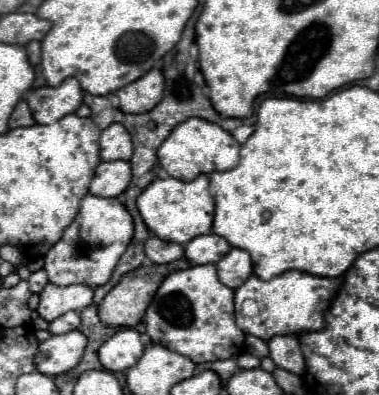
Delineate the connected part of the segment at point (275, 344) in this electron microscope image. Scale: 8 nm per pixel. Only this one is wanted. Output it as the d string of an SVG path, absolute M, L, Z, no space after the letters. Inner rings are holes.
M275 336L269 340L269 350L269 356L275 362L275 366L289 370L297 376L305 372L305 358L297 336Z

